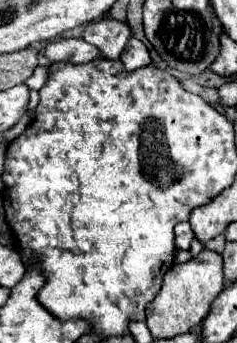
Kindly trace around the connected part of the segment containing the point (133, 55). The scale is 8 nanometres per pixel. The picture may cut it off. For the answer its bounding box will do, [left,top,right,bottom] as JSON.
[120,37,152,71]

